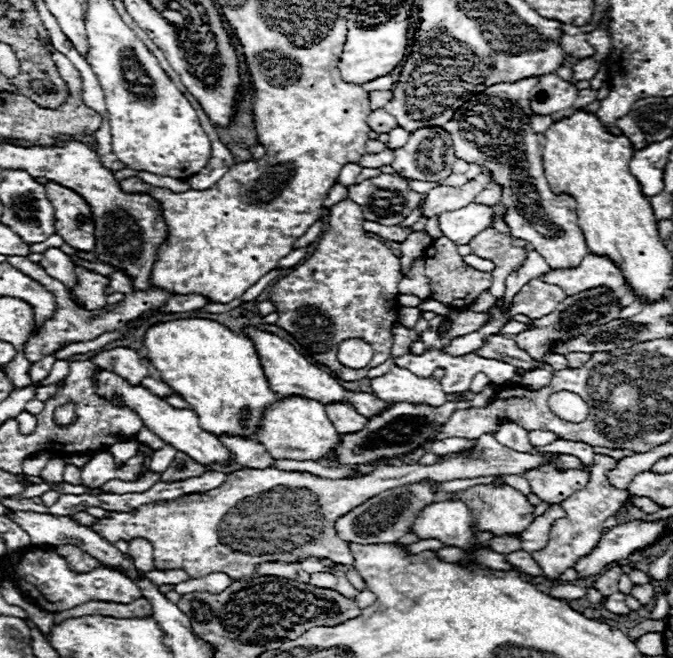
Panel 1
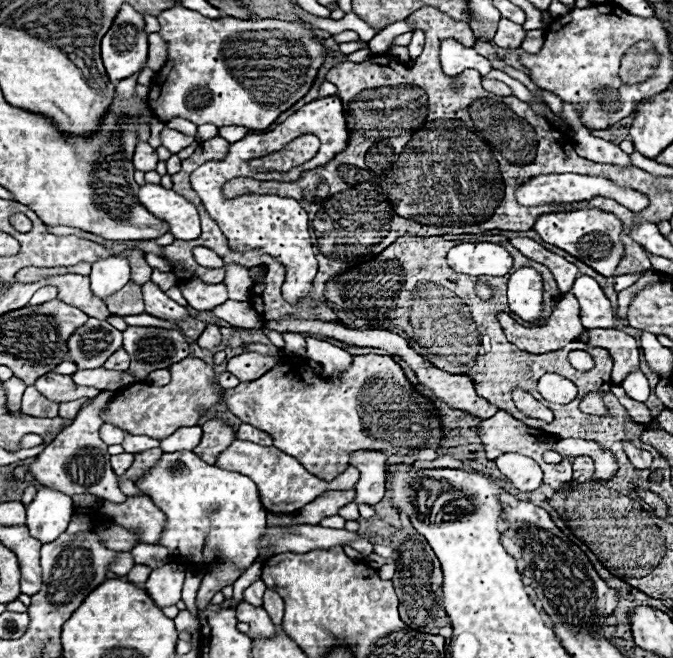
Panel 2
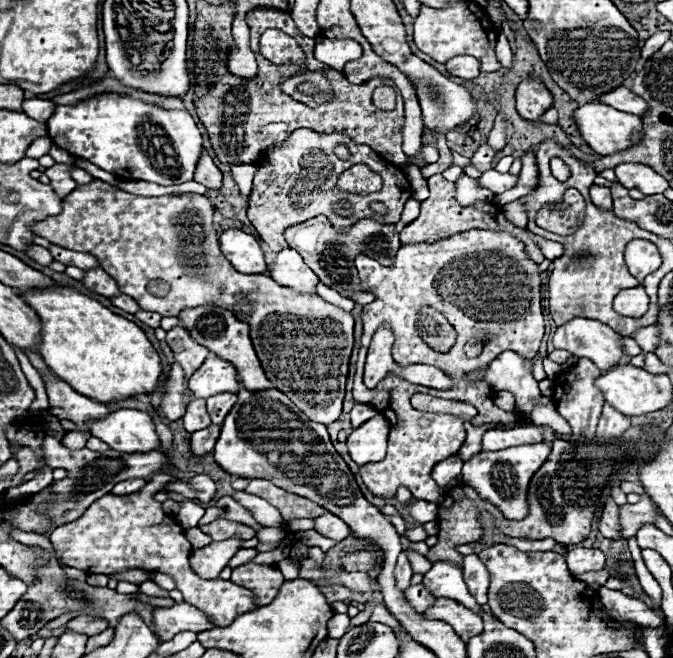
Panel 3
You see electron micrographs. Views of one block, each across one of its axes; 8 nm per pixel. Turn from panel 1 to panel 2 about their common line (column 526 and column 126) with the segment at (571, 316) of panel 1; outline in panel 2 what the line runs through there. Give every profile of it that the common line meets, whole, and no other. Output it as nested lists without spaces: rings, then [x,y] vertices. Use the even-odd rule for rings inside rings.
[[[128,326],[122,336],[122,348],[130,356],[128,372],[138,378],[146,378],[150,372],[160,368],[170,368],[190,352],[184,336],[174,330]]]

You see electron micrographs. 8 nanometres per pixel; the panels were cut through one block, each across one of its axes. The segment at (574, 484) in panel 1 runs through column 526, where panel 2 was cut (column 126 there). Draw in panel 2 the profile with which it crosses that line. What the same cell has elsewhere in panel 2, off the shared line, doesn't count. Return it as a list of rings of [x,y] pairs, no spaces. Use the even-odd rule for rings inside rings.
[[[160,448],[136,452],[136,454],[134,454],[134,464],[120,476],[120,482],[122,482],[122,480],[138,482],[138,478],[142,478],[142,474],[148,474],[148,470],[154,468],[160,458],[162,458],[162,450],[160,450]]]

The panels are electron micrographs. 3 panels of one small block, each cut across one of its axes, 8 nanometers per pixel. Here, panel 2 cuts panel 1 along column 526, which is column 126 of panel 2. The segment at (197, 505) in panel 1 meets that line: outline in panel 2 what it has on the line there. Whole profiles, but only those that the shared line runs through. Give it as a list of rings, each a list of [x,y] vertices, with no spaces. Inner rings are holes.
[[[126,452],[110,458],[110,462],[112,462],[112,468],[114,468],[114,472],[116,472],[118,476],[122,476],[122,472],[126,472],[126,468],[130,468],[132,460],[134,460],[134,454],[126,454]]]

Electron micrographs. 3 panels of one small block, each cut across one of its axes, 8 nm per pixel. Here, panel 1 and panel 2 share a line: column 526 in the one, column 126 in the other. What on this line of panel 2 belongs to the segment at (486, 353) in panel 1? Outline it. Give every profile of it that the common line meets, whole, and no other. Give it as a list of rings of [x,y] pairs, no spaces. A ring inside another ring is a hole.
[[[118,350],[114,352],[106,362],[104,362],[104,368],[106,370],[116,370],[116,372],[126,372],[128,370],[128,364],[130,364],[130,358],[124,350]]]

